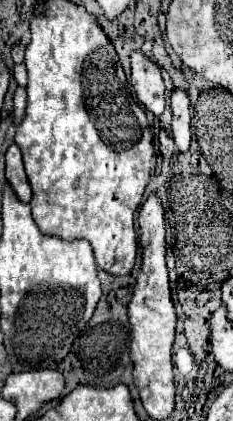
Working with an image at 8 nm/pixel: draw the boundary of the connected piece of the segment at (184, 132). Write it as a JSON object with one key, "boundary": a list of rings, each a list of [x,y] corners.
{"boundary":[[[174,90],[170,98],[172,106],[172,136],[176,142],[176,148],[180,152],[186,152],[190,146],[190,100],[184,90]]]}

